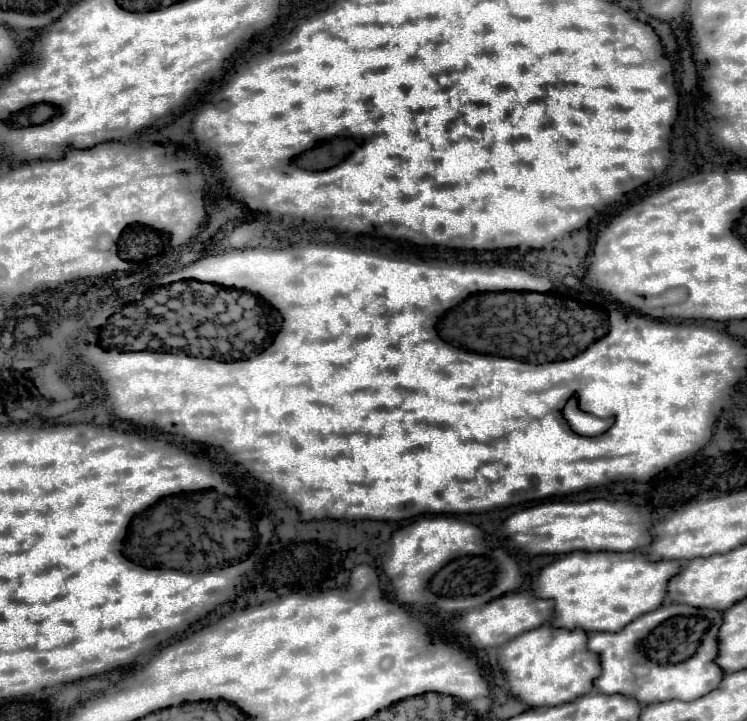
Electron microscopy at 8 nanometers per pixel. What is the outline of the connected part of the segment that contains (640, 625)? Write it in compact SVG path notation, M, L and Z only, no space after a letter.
M667 603L651 613L637 617L627 627L623 627L621 633L589 633L587 649L597 655L601 665L601 675L593 679L593 687L605 695L615 695L615 693L625 695L629 699L639 701L641 705L661 703L669 699L685 699L685 701L699 699L701 695L713 691L713 687L717 687L723 677L723 671L713 661L717 655L715 637L719 625L721 625L721 611Z

